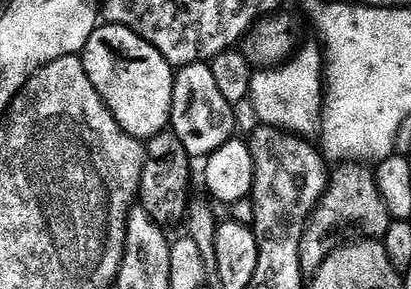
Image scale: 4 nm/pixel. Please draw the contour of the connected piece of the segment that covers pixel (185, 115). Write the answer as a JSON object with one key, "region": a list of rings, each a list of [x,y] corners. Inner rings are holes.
{"region":[[[197,62],[195,64],[182,66],[174,76],[172,91],[172,115],[170,117],[170,130],[177,134],[179,141],[188,151],[190,158],[203,159],[218,150],[223,143],[234,138],[235,113],[233,106],[225,99],[220,92],[213,73],[208,64]]]}

